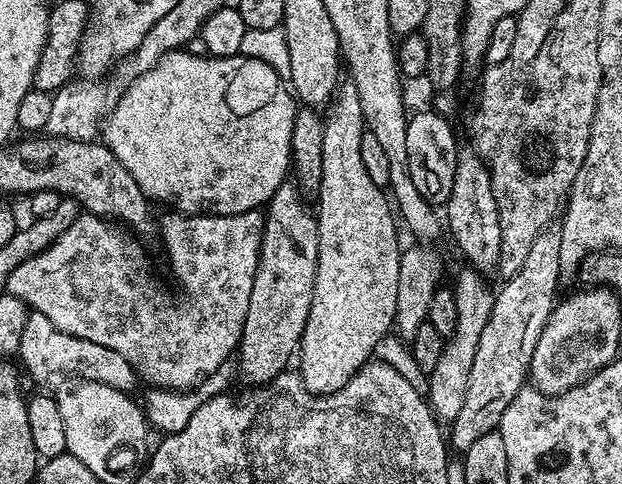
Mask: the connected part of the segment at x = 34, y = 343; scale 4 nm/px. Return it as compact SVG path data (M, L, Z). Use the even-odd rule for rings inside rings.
M30 310L25 316L23 337L17 350L19 363L33 379L53 379L56 375L77 375L78 380L91 383L111 385L115 389L129 393L134 389L135 376L131 365L119 357L111 349L103 345L95 345L95 341L87 341L83 337L75 337L71 333L63 333L43 313Z

